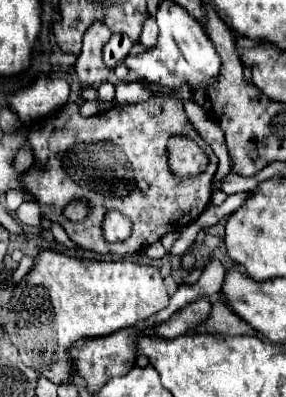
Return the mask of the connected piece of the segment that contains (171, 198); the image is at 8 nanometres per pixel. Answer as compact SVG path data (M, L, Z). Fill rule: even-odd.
M154 93L148 101L134 103L134 105L116 105L116 107L112 107L108 111L102 111L102 113L90 117L90 119L82 119L78 109L80 107L76 103L68 103L64 109L56 111L50 119L42 121L40 125L34 125L34 129L28 131L28 139L32 143L36 163L44 165L46 171L42 171L42 173L26 171L22 175L22 187L38 199L38 205L40 205L44 217L54 221L54 223L60 223L64 227L64 231L68 233L68 237L74 243L78 243L82 249L94 251L98 255L138 253L144 247L148 247L150 243L160 241L166 233L180 231L188 223L196 221L198 215L210 205L212 177L214 177L214 171L216 171L216 155L204 143L204 139L192 129L192 125L188 123L188 119L184 115L182 101L176 95ZM174 135L182 135L182 137L192 139L198 147L204 149L204 153L210 159L206 171L192 177L192 183L182 183L182 179L178 179L170 169L168 139L174 137ZM74 197L84 197L84 199L92 201L92 211L88 213L88 217L82 223L70 223L68 219L62 217L62 207ZM110 209L122 211L132 221L134 227L132 227L130 239L126 239L122 243L106 243L102 239L100 223L102 223L102 217L106 215L106 211L110 211Z

